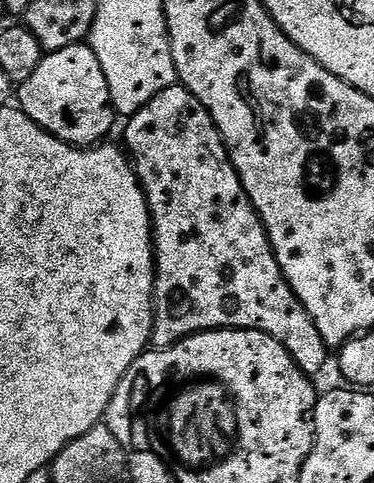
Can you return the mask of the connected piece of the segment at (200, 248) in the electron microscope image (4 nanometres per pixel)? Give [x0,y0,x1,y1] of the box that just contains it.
[124,84,331,376]

